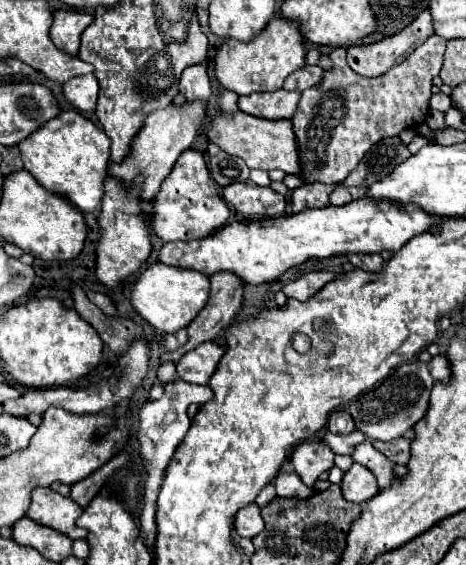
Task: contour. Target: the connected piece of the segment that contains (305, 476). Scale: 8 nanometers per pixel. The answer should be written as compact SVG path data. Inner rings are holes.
M305 440L291 454L293 468L307 486L313 486L317 476L333 466L333 458L333 450L329 450L329 446L319 440Z

